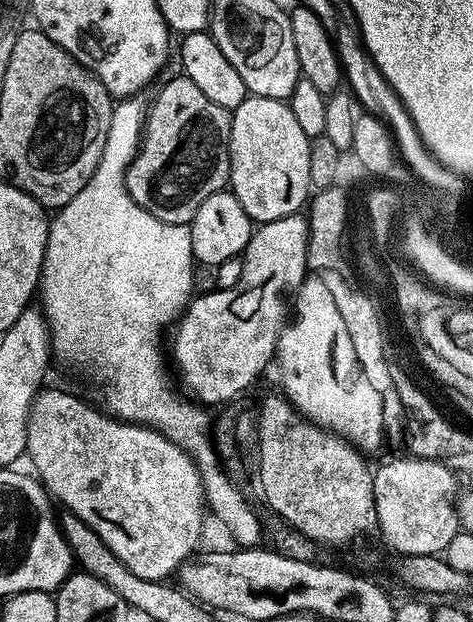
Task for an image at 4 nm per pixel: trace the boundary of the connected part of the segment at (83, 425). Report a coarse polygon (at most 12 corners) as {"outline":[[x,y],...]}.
{"outline":[[40,389],[26,453],[137,576],[200,549],[197,464],[158,428]]}

